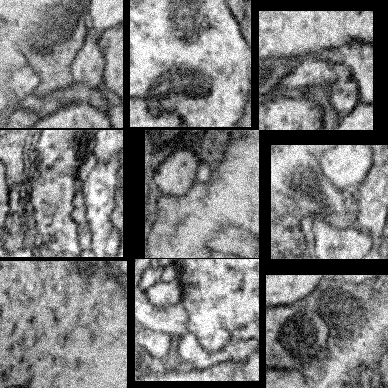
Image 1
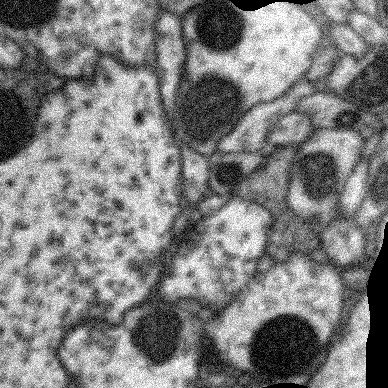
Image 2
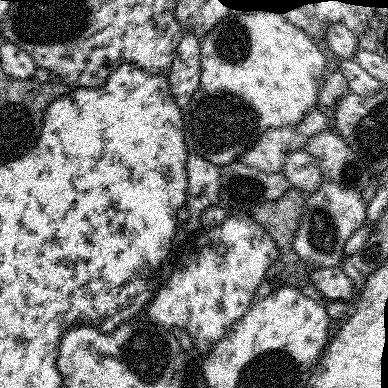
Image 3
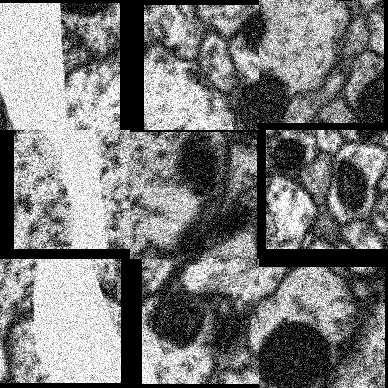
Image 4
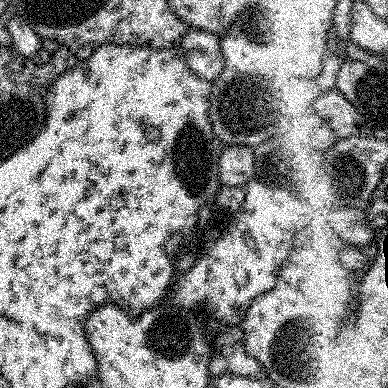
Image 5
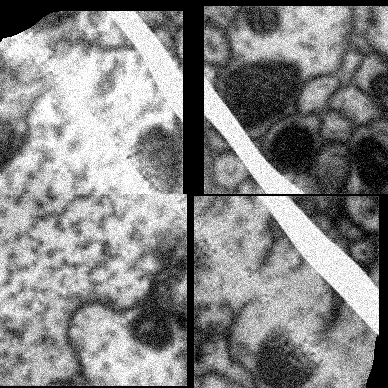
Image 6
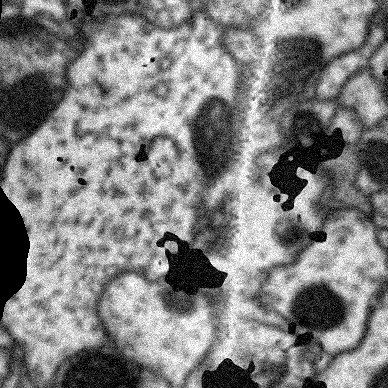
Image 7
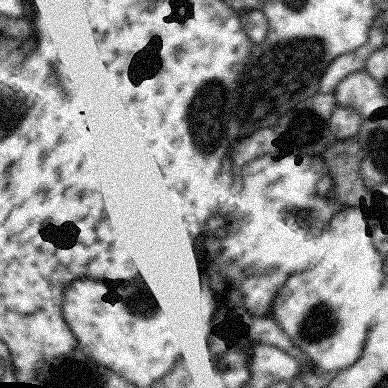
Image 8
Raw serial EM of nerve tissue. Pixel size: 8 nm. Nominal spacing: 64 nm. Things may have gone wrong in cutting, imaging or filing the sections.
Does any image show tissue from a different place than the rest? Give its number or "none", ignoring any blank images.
1

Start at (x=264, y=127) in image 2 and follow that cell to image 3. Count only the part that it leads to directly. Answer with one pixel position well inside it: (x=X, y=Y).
(x=267, y=157)

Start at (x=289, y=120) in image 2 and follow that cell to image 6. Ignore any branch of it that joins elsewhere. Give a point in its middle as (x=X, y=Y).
(x=338, y=127)

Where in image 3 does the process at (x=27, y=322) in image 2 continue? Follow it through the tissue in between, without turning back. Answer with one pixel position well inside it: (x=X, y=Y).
(x=75, y=230)

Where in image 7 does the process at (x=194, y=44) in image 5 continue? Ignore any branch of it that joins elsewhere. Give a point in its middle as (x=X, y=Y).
(x=241, y=44)

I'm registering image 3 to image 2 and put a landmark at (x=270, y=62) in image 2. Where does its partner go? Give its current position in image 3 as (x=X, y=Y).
(x=273, y=82)

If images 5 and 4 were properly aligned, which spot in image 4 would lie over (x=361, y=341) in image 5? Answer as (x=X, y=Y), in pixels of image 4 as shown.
(x=362, y=368)

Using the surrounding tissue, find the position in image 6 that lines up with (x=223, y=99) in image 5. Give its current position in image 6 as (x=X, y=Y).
(x=227, y=87)

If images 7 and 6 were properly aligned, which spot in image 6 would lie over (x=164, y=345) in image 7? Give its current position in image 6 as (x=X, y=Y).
(x=130, y=376)

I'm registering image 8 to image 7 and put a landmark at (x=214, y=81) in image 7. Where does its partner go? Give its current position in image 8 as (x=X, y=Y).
(x=217, y=59)

